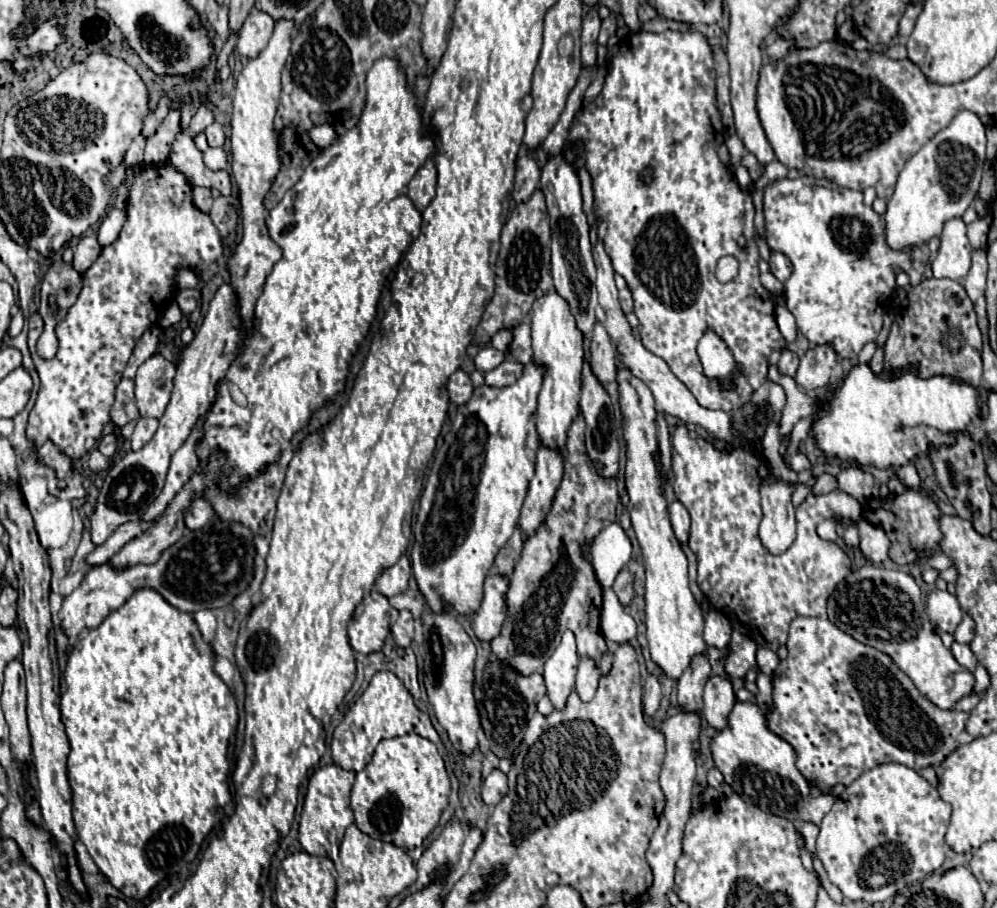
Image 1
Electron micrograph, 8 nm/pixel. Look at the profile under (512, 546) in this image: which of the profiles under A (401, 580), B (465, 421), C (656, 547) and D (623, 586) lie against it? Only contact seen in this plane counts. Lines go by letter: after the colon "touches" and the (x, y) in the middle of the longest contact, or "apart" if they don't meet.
A: apart
B: touches (502, 547)
C: apart
D: apart

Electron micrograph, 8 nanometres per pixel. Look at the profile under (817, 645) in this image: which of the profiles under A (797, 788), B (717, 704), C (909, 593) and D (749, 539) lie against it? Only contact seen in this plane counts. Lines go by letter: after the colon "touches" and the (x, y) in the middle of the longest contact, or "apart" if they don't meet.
A: touches (788, 743)
B: apart
C: touches (893, 662)
D: touches (788, 630)

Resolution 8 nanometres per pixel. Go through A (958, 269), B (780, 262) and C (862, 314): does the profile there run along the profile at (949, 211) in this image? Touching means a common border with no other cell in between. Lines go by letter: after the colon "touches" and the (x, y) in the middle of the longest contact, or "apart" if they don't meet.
A: touches (946, 222)
B: apart
C: touches (886, 240)

